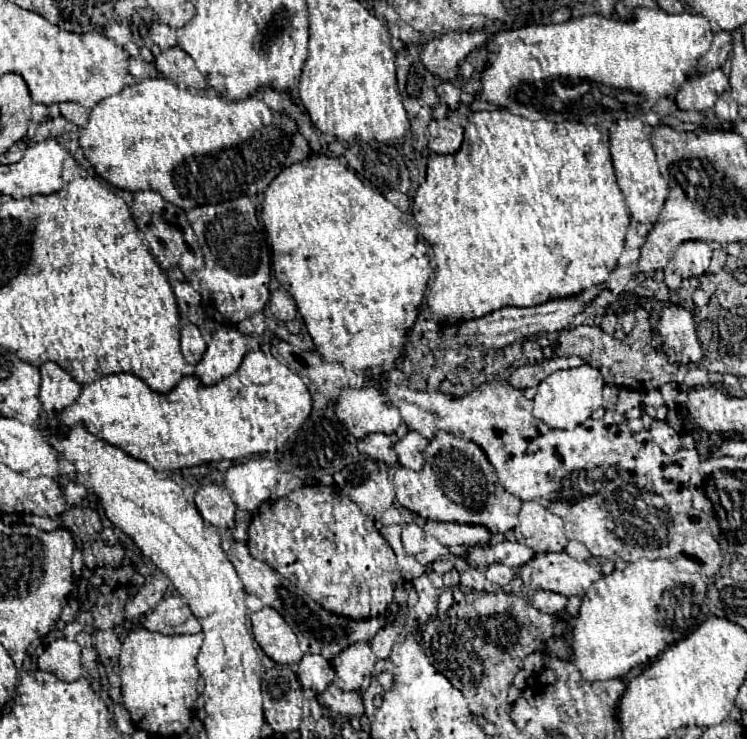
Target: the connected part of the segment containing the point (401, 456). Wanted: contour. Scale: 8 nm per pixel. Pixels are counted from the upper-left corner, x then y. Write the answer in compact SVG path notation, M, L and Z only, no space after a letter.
M409 431L405 437L401 437L393 447L397 453L397 461L399 465L419 471L423 467L423 449L429 441L419 435L417 431Z

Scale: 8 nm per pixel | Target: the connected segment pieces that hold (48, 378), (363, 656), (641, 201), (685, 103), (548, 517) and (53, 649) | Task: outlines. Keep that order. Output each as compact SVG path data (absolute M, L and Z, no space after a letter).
M43 363L39 367L39 373L41 373L39 401L43 409L61 413L79 395L79 385L69 377L67 371L57 367L55 363Z
M351 643L345 647L335 659L335 679L333 683L341 691L355 691L361 683L371 675L375 653L371 651L369 643Z
M621 119L611 127L609 155L611 155L615 183L619 191L623 193L629 217L637 223L655 223L669 195L669 187L667 187L665 177L657 169L653 149L649 145L649 139L643 131L643 123L639 119Z
M711 69L695 79L689 79L683 87L679 87L675 95L675 103L685 111L707 111L713 107L717 95L729 91L729 83L721 69Z
M523 503L517 515L519 531L515 529L515 539L535 553L563 551L567 539L561 529L561 519L537 503Z
M55 639L37 657L36 666L41 671L49 671L61 681L75 681L81 675L79 645L69 639Z

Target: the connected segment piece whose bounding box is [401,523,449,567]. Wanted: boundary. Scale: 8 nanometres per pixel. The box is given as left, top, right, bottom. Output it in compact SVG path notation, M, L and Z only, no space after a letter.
M405 523L401 527L401 543L403 549L413 555L423 567L449 553L447 547L443 547L435 537L427 535L419 523Z

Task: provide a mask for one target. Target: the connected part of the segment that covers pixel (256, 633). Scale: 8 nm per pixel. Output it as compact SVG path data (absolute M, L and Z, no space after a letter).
M261 609L251 615L253 637L261 651L278 664L297 664L301 659L301 649L293 629L273 611Z

